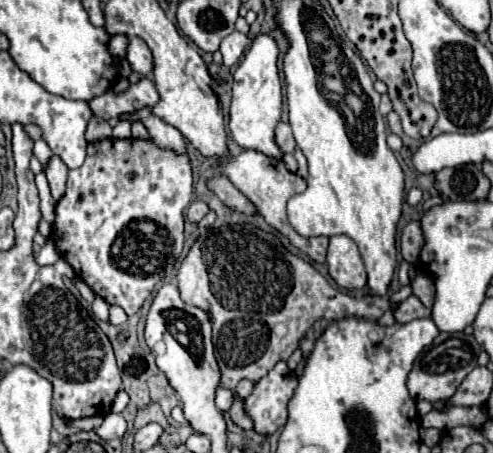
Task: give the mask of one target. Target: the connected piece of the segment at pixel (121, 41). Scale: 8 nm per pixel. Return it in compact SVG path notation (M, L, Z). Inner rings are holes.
M117 34L117 36L113 36L111 42L109 42L109 52L111 52L115 58L125 58L127 42L129 42L129 38L127 38L125 34Z

